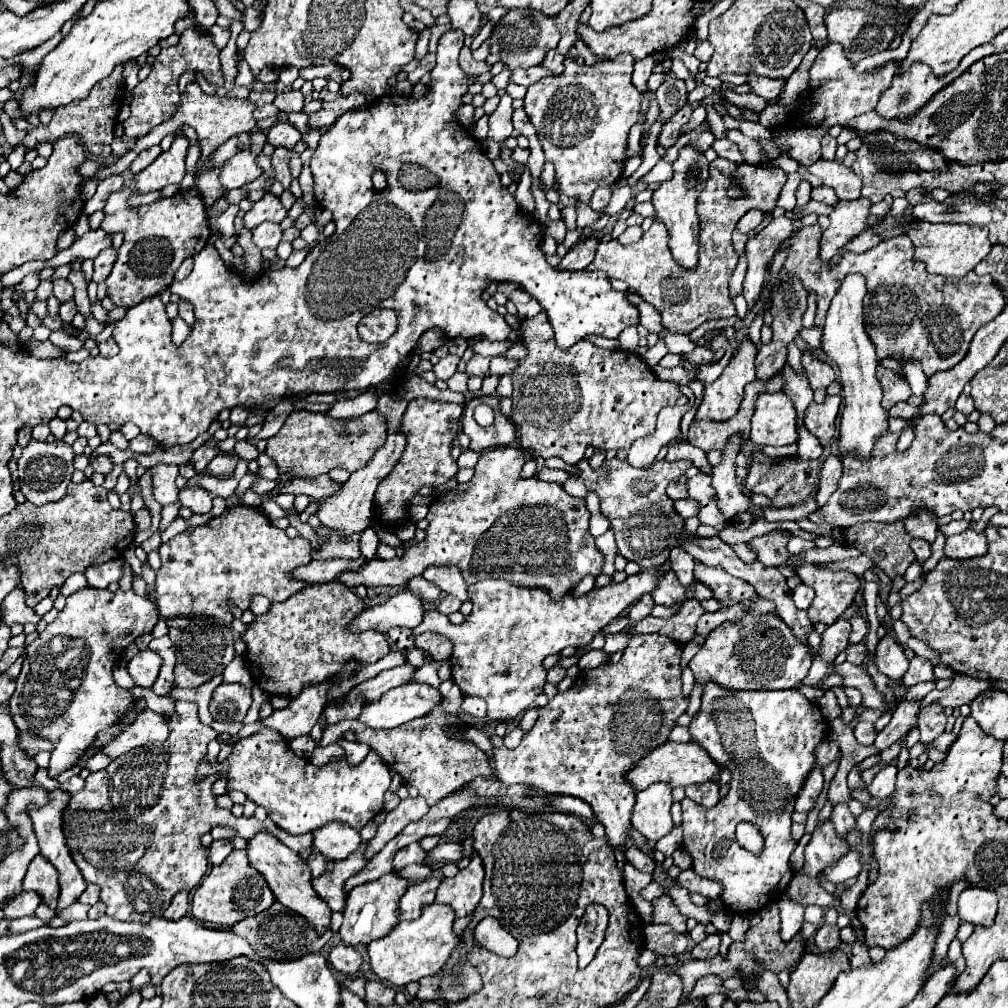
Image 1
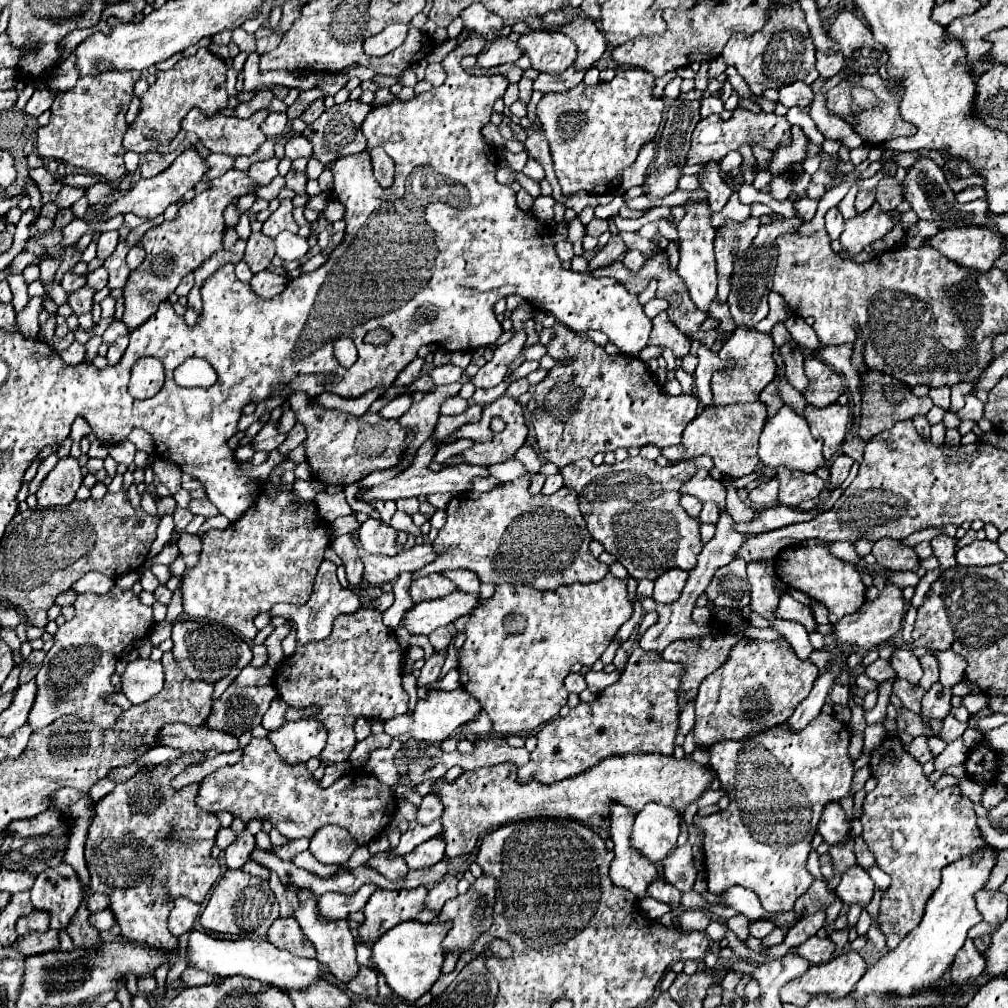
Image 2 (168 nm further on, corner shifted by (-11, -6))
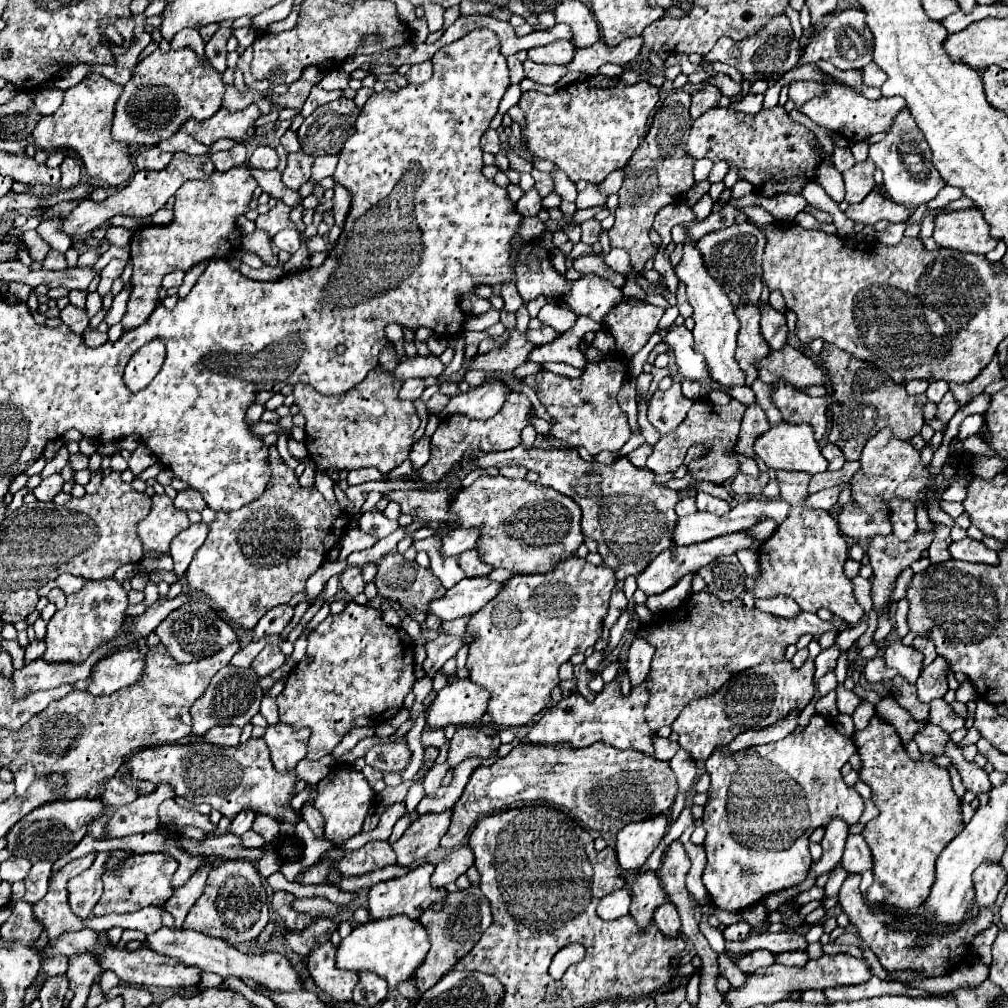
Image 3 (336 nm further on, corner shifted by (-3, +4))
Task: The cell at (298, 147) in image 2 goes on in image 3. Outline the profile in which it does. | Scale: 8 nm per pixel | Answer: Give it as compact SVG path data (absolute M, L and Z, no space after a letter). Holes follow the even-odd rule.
M287 131L287 133L281 137L281 145L285 147L287 153L291 153L291 151L301 151L301 145L299 145L299 141L297 141L295 131Z

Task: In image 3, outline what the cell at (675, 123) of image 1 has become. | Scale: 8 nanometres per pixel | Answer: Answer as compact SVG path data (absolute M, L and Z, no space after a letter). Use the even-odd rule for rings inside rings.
M781 105L761 109L757 115L713 107L693 123L685 151L695 159L727 161L729 167L737 169L739 179L749 181L763 197L777 193L799 195L807 181L815 181L817 169L827 157L817 135L805 125L791 121Z

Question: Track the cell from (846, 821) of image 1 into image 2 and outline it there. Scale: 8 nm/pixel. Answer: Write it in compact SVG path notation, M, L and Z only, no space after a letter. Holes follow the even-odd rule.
M855 837L855 855L857 855L857 865L861 865L863 869L869 869L875 865L875 857L869 851L863 837Z

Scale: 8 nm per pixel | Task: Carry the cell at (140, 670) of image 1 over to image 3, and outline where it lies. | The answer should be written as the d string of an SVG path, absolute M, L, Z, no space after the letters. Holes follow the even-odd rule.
M123 649L107 659L101 659L91 671L91 683L85 689L89 695L111 695L117 689L129 687L141 679L145 657L139 649Z

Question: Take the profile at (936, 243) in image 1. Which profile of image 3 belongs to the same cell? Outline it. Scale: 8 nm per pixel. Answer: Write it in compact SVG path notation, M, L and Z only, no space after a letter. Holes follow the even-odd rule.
M977 207L939 213L935 217L933 239L941 247L965 253L985 255L997 247L997 239L991 235L987 221Z

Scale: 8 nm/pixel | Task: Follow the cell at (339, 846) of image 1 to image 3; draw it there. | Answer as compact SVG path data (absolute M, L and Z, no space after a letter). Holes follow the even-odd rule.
M305 801L303 803L301 817L303 817L303 821L307 821L307 825L313 829L313 833L317 837L323 837L323 815L313 807L311 801Z

